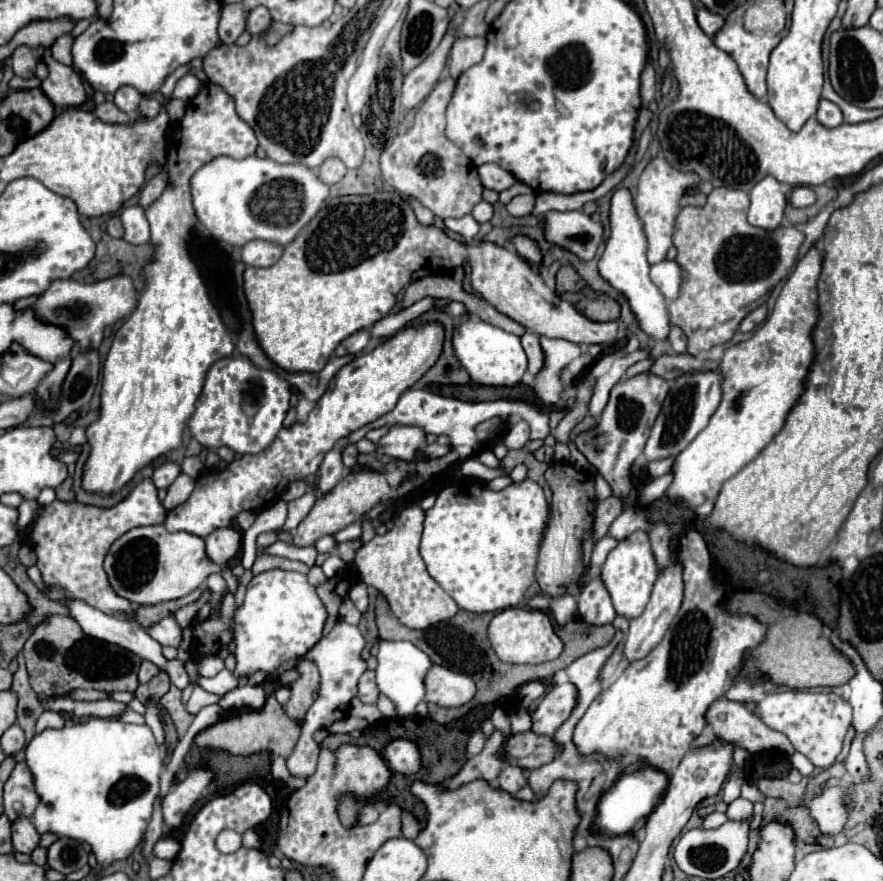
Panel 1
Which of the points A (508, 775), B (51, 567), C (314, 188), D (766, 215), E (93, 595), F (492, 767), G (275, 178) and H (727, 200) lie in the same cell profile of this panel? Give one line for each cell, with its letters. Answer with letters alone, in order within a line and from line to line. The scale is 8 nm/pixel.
A
B E
C G
D
F
H

